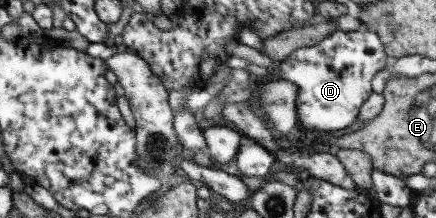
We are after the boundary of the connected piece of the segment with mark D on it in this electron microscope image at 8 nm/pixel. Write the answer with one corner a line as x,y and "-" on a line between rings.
362,29
354,32
335,30
327,38
319,40
317,44
297,48
289,56
285,56
283,60
279,61
277,80
285,79
297,85
297,98
295,98
297,124
314,133
329,133
330,131
343,130
356,122
361,104
372,92
370,82
375,73
385,66
385,62
387,60
383,44
375,32

